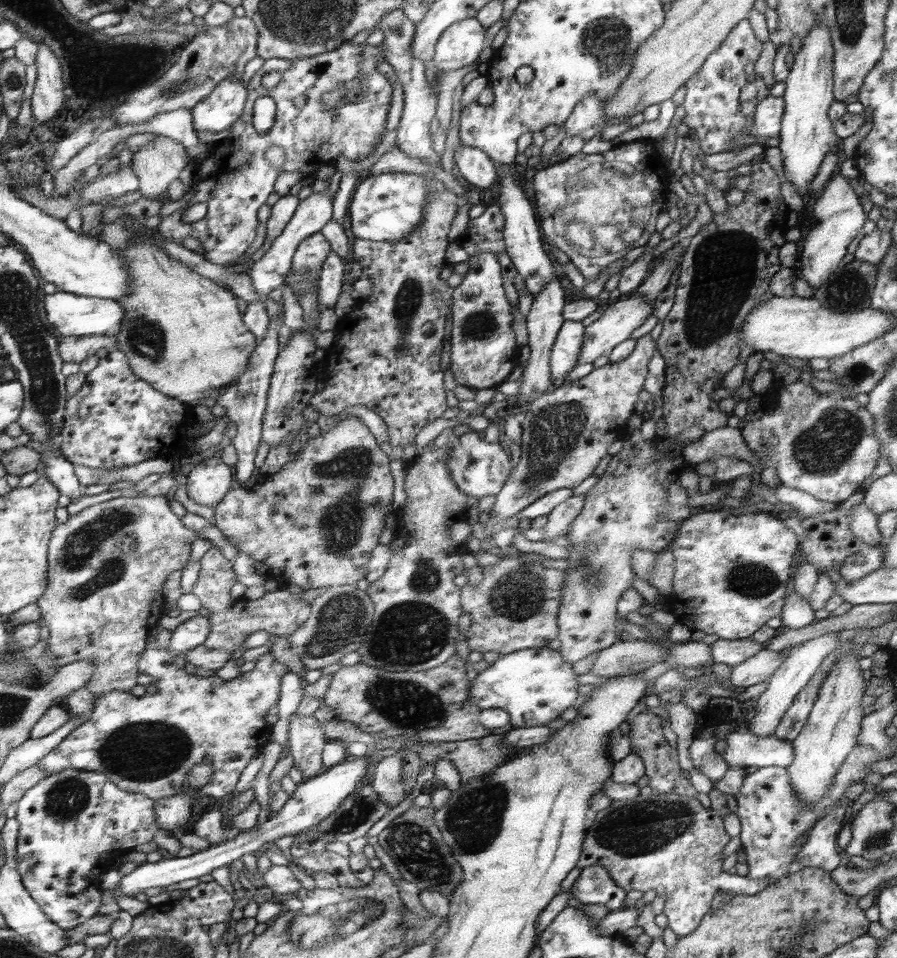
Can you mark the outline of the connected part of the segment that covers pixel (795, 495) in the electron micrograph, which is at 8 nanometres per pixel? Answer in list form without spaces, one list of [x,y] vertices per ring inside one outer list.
[[[779,486],[775,489],[778,500],[784,504],[785,508],[790,508],[809,516],[833,511],[838,508],[835,502],[826,502],[816,499],[810,494],[795,490],[786,486]]]

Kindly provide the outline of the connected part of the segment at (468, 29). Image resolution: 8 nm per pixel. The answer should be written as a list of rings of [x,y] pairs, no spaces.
[[[476,17],[452,23],[436,43],[434,64],[442,71],[472,65],[484,50],[484,34],[484,26]]]

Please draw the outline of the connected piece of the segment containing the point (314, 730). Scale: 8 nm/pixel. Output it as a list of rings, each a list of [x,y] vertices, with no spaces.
[[[293,715],[290,718],[290,734],[287,750],[294,757],[304,778],[316,776],[324,770],[322,750],[327,744],[321,724],[314,716]]]

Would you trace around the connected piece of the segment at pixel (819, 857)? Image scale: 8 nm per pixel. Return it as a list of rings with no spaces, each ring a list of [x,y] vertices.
[[[845,799],[836,810],[819,820],[810,830],[805,841],[796,854],[796,861],[805,867],[822,868],[830,871],[845,863],[843,853],[837,844],[837,837],[842,829],[846,815],[846,807],[851,805]]]

